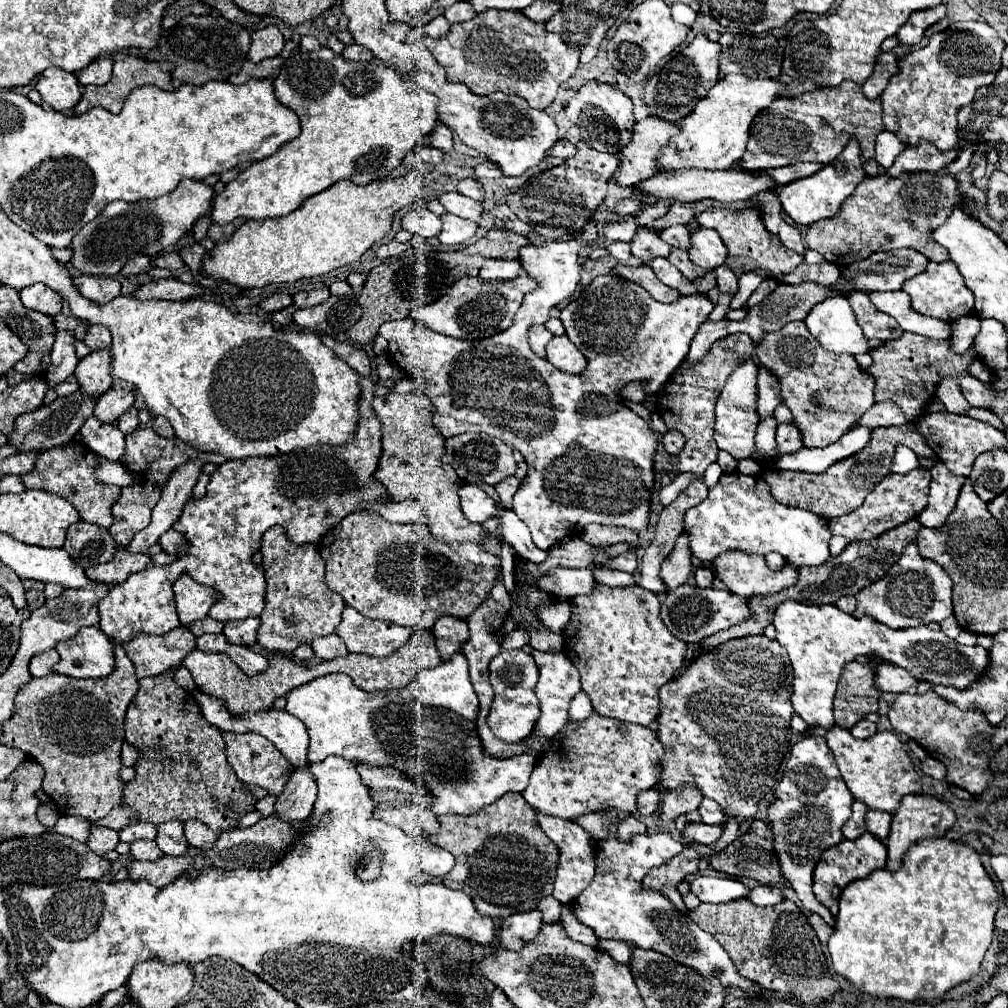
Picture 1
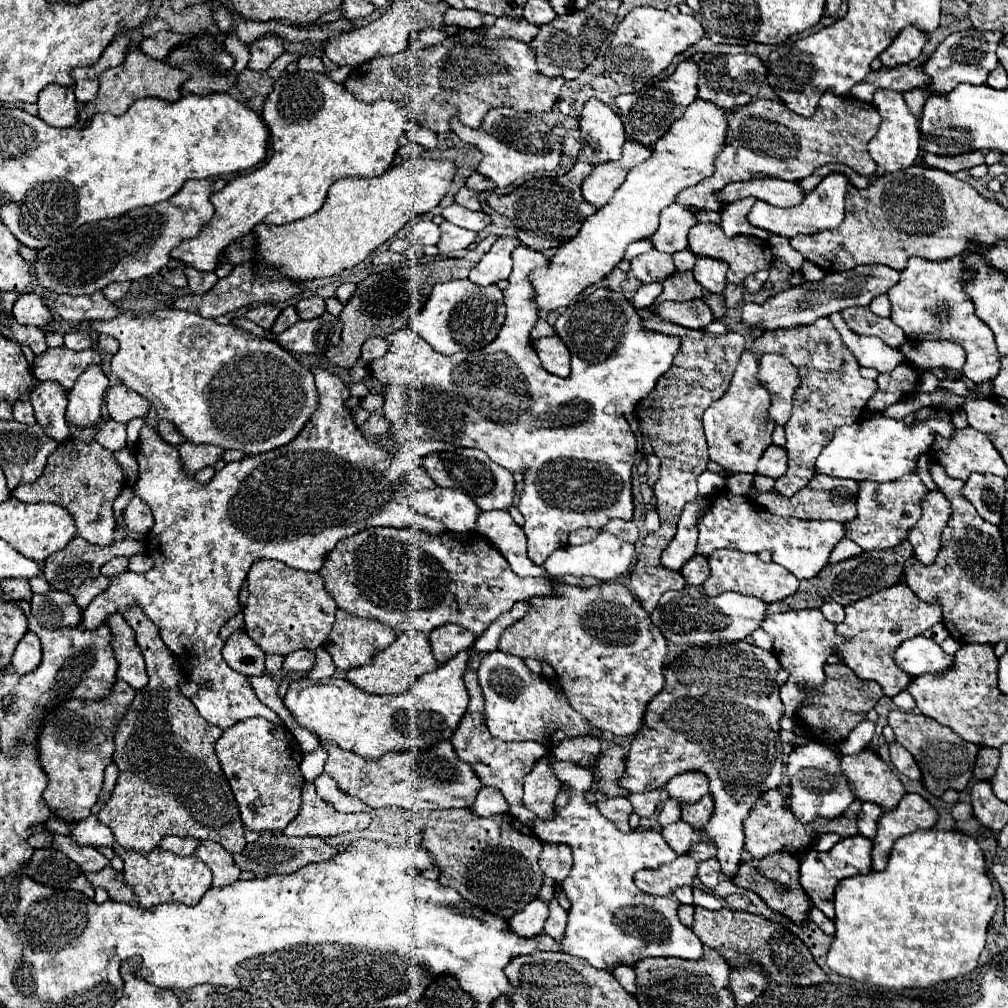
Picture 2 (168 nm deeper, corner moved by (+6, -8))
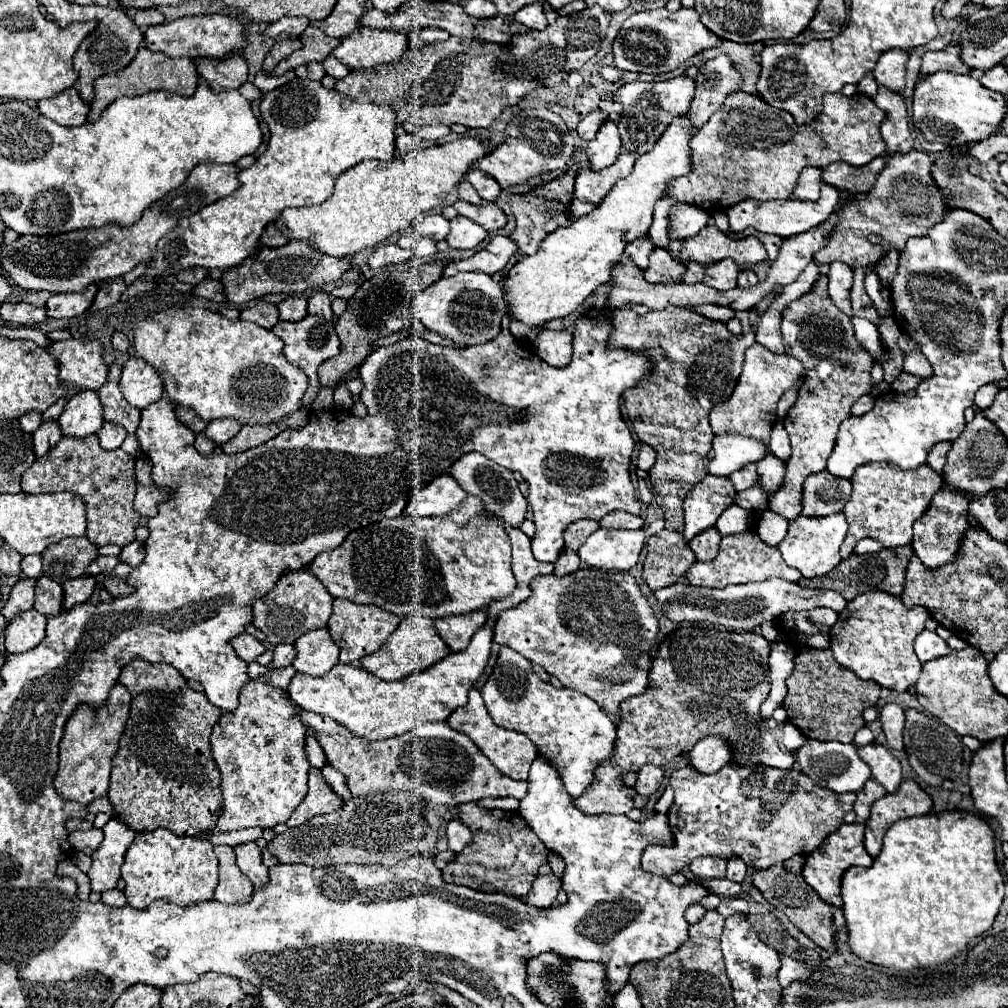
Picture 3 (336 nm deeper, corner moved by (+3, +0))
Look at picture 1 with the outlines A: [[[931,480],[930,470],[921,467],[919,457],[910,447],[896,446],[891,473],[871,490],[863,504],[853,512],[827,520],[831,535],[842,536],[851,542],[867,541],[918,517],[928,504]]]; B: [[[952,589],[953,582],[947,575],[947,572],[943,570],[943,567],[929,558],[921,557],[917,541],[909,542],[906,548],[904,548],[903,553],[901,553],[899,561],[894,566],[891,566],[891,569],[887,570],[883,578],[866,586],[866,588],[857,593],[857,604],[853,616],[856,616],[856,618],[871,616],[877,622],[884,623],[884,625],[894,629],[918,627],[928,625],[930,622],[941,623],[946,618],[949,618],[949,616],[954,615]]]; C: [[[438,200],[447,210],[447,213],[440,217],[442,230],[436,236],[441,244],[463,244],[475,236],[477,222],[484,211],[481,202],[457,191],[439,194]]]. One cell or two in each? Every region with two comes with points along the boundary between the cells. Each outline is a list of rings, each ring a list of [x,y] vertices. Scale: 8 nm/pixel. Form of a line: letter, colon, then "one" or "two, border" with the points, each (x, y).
A: two, border (920, 467), (913, 469), (909, 473), (891, 473)
B: one
C: two, border (447, 213), (454, 213), (471, 219), (476, 223)

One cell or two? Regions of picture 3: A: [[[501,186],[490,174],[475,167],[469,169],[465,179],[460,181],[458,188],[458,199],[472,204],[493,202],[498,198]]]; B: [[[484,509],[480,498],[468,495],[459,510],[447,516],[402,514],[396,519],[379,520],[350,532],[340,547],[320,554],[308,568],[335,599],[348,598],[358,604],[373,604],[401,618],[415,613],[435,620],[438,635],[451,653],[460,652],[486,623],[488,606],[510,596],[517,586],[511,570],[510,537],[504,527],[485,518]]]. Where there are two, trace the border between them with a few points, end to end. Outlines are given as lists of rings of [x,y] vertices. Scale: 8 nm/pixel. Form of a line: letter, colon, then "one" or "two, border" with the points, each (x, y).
A: two, border (464, 179), (474, 188), (483, 201)
B: two, border (485, 610), (476, 609), (468, 613), (452, 614), (435, 620)

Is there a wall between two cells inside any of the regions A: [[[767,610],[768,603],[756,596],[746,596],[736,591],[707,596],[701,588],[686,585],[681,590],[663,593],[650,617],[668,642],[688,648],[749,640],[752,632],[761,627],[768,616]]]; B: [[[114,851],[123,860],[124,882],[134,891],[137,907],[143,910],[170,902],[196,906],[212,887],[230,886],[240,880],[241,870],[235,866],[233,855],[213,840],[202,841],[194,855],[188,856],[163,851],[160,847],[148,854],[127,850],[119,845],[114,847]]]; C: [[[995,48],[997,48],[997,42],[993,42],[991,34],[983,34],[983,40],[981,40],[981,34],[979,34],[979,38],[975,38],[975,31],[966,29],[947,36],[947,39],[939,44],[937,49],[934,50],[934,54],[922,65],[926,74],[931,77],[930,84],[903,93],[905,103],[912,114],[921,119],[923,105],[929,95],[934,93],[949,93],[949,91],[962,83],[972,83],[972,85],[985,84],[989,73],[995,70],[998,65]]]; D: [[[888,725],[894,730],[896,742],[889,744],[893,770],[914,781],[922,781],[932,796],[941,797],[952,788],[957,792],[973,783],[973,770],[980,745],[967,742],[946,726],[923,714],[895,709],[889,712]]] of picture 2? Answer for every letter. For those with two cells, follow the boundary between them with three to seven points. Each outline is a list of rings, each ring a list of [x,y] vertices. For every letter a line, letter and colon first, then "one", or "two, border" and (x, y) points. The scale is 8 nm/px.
A: one
B: two, border (194, 856), (211, 871), (212, 886)
C: one
D: two, border (896, 741), (910, 754), (920, 770), (922, 780)

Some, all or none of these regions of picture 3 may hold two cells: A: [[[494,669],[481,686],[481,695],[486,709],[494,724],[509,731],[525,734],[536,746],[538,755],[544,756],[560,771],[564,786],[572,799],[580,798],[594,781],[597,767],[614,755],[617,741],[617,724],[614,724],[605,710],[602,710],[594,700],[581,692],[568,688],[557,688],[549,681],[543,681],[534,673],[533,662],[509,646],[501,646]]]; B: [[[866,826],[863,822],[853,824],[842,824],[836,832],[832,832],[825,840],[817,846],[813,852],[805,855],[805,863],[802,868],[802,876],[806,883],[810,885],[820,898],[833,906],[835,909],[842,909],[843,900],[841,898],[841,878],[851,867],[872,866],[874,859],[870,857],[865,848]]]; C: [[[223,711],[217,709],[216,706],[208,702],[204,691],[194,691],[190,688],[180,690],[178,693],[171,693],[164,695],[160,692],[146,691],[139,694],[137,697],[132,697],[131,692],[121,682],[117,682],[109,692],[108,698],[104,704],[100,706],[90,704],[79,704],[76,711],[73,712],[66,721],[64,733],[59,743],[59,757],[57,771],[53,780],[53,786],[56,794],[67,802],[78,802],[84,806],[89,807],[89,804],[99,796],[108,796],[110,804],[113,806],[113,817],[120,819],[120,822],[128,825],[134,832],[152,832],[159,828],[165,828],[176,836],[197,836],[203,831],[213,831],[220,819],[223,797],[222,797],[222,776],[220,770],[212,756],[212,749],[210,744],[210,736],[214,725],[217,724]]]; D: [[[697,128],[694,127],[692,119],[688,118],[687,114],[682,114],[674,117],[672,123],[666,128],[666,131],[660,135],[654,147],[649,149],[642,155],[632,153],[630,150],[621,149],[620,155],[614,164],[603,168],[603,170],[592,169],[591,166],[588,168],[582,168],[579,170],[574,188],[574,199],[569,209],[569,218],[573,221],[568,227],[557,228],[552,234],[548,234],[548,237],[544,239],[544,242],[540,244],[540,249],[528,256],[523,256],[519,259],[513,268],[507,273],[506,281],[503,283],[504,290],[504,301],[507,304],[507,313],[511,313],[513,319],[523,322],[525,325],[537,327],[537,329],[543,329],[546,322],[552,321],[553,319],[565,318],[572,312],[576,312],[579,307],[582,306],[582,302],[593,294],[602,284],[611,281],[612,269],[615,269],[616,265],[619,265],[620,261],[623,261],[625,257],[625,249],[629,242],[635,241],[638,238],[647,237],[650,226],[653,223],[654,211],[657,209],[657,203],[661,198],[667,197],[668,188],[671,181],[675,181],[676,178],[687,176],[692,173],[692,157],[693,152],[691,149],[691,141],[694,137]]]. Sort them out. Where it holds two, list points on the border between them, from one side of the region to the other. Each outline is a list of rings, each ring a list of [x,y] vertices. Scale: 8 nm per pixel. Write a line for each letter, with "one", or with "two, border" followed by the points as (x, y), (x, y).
A: one
B: one
C: two, border (133, 697), (130, 700), (129, 712), (118, 740), (117, 750), (112, 758), (106, 795)
D: two, border (637, 155), (631, 172), (624, 177), (620, 177), (590, 211), (580, 215), (573, 221)

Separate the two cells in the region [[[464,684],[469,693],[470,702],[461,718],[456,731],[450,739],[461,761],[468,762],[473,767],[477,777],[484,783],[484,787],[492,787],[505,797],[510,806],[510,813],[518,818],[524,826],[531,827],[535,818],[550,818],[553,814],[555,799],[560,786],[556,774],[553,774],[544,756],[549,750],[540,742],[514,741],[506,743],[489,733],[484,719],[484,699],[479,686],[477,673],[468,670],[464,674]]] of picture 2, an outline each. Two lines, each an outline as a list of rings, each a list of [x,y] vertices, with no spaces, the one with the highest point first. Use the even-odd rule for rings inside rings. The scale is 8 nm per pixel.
[[[468,670],[464,674],[464,684],[469,693],[470,702],[465,711],[465,715],[461,718],[456,731],[450,739],[451,745],[456,750],[458,758],[461,761],[468,762],[473,767],[477,777],[484,783],[484,787],[492,787],[505,797],[510,806],[510,813],[514,818],[518,818],[524,826],[531,827],[537,815],[522,804],[524,794],[524,779],[539,759],[549,753],[549,750],[542,746],[540,742],[533,741],[514,741],[506,743],[489,733],[486,728],[484,719],[484,699],[481,687],[479,686],[477,673]]]
[[[539,759],[525,776],[522,804],[538,818],[550,818],[560,786],[547,760]]]

